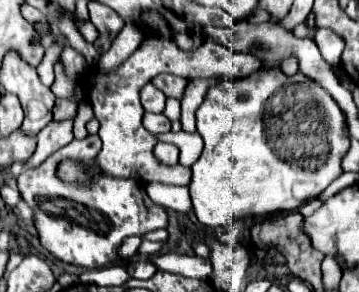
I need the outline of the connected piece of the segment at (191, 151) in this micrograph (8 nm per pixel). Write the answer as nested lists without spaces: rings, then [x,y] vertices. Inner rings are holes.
[[[184,130],[180,132],[166,132],[166,134],[157,135],[158,141],[170,142],[180,148],[180,164],[182,166],[192,166],[200,154],[202,154],[202,140],[200,134],[188,134]]]

